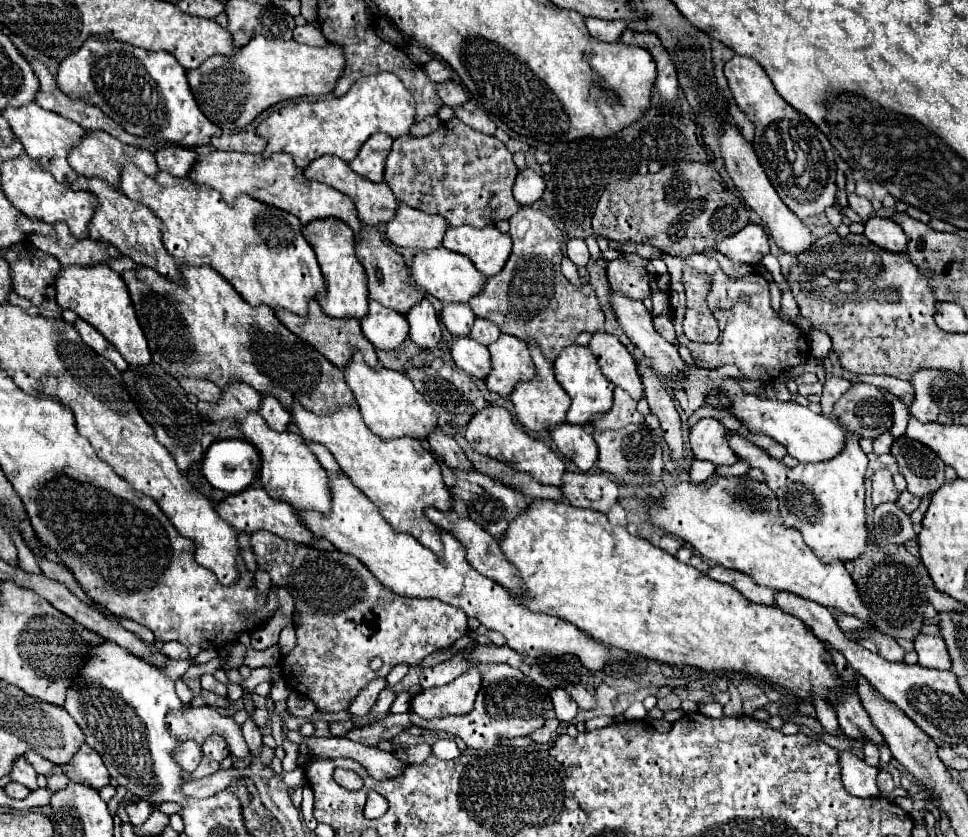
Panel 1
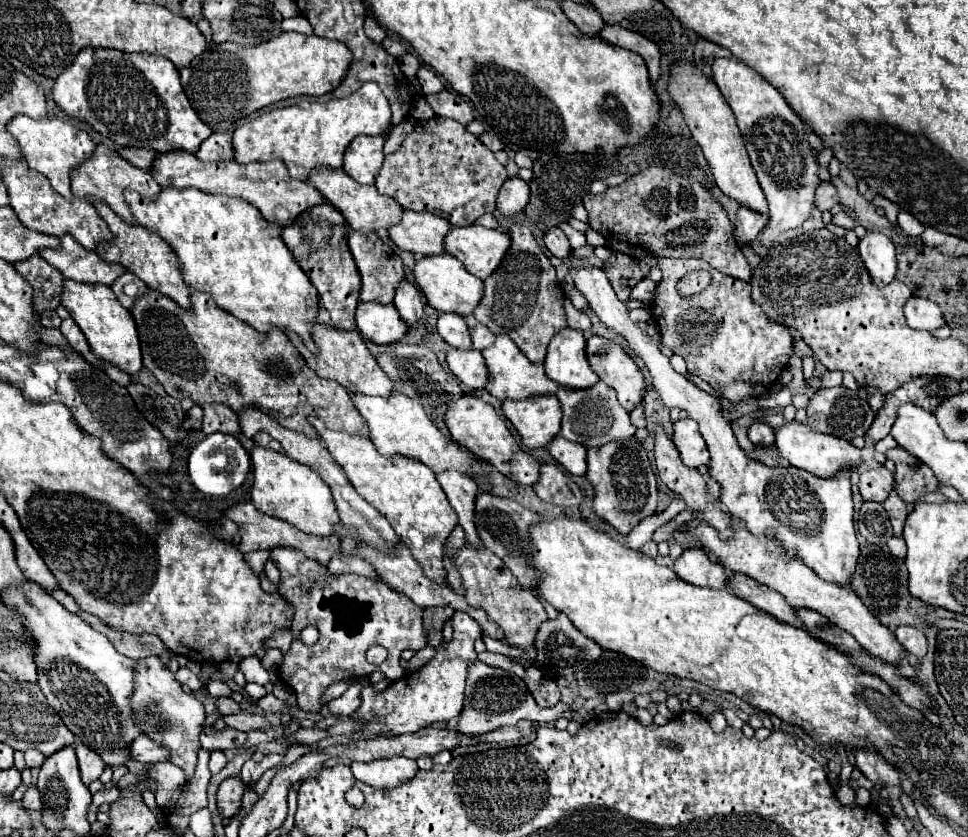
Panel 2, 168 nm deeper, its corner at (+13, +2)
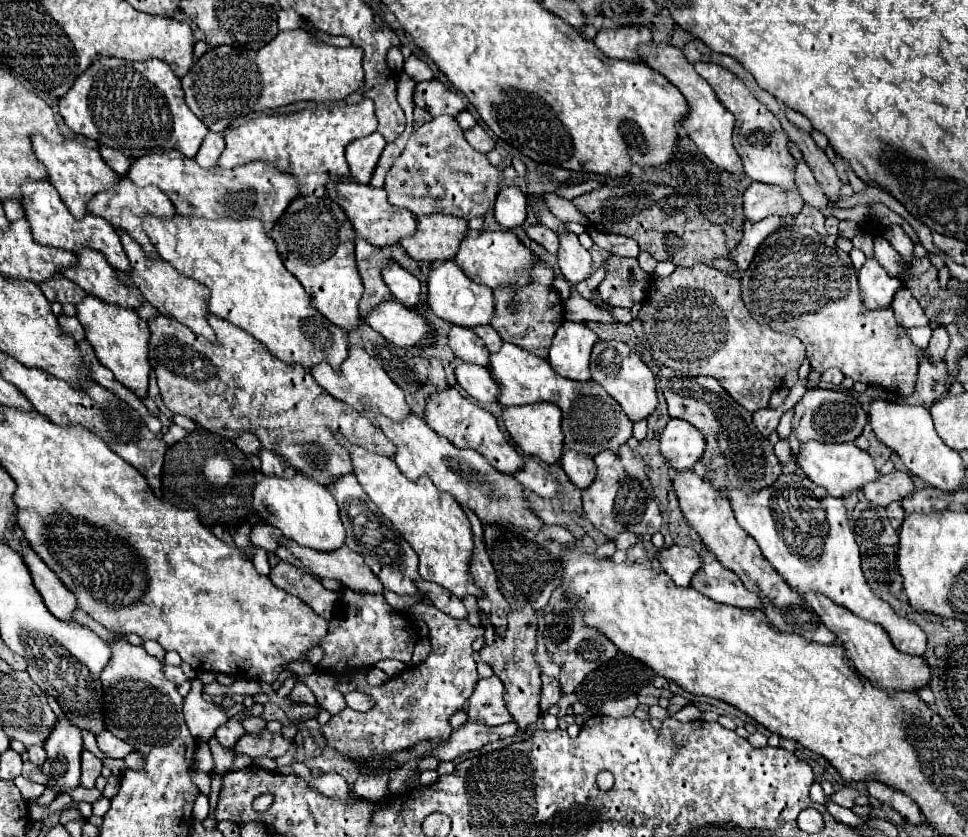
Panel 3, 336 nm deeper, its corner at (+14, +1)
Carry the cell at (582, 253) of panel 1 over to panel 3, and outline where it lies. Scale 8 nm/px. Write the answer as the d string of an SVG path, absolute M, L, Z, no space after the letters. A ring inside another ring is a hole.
M524 225L524 229L526 229L526 235L530 239L534 239L536 243L540 243L548 253L554 253L554 255L558 253L560 241L558 241L558 235L552 229L548 229L544 225Z

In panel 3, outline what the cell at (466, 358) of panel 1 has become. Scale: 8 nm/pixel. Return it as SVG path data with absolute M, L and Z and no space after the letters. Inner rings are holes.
M458 361L458 365L454 367L454 375L456 375L460 387L470 397L474 397L476 401L482 401L482 403L496 401L498 387L496 387L488 367L466 363L466 361Z

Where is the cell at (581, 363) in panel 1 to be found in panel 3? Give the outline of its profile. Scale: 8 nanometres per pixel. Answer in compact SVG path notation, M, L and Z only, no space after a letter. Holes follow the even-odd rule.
M564 321L550 345L550 365L566 379L588 381L590 379L590 351L598 341L596 333L584 323Z

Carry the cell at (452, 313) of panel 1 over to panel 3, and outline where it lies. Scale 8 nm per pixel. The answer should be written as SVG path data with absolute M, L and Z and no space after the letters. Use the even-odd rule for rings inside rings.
M452 325L450 333L448 333L448 343L458 359L488 367L488 355L490 353L486 351L486 347L482 347L482 341L474 335L472 329Z

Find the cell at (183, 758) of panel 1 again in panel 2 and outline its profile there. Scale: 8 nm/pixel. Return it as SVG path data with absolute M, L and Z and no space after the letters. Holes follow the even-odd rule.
M143 736L143 738L135 738L135 742L131 742L131 758L137 762L143 762L143 764L167 762L169 750L165 746L155 744L147 736Z

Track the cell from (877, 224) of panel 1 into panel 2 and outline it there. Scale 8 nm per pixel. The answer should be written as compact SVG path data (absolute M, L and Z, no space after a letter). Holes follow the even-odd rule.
M867 232L867 236L859 242L859 256L875 286L887 286L895 278L895 246L883 234Z

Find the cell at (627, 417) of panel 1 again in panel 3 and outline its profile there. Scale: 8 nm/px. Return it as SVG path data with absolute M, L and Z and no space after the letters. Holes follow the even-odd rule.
M504 343L498 353L490 355L490 373L498 383L498 403L502 407L528 405L538 401L550 401L562 409L564 415L564 449L574 449L584 455L598 455L598 451L614 451L632 437L632 421L622 411L620 403L610 397L594 381L572 381L552 371L546 359L518 349L512 343Z

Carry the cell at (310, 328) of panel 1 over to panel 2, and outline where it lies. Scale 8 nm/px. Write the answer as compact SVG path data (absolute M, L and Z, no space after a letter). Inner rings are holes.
M313 326L313 340L319 346L319 354L313 354L305 348L305 344L301 342L301 338L297 334L289 334L289 340L293 342L293 346L299 350L299 354L305 358L307 366L325 380L335 380L339 382L345 390L349 390L349 394L367 394L367 396L391 396L391 392L395 392L391 380L387 378L387 374L379 368L377 360L371 356L371 352L367 350L361 334L357 334L357 330L345 332L345 330L335 330L335 328L327 328L327 326Z

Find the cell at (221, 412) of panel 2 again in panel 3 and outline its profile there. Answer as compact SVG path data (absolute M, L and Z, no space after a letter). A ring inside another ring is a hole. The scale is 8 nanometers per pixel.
M244 431L244 433L240 433L240 435L234 439L234 445L236 445L240 451L244 451L244 453L258 453L260 441L258 441L258 437L256 437L254 433Z

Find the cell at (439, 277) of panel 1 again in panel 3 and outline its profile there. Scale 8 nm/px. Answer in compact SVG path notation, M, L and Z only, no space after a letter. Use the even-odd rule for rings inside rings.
M452 259L434 263L428 271L426 283L428 283L428 305L440 319L462 327L476 327L482 323L490 323L494 311L492 289L468 279Z

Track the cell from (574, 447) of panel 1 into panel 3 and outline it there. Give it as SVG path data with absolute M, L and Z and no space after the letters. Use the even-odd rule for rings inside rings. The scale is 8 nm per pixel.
M564 451L560 457L560 465L570 477L570 481L584 489L594 479L594 459L590 455L582 455L578 451Z

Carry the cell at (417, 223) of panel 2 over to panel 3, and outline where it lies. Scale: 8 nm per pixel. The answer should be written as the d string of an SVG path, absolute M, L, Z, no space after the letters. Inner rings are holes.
M454 215L418 217L418 229L410 237L402 237L400 245L416 261L446 261L458 251L458 243L468 231L468 223Z

